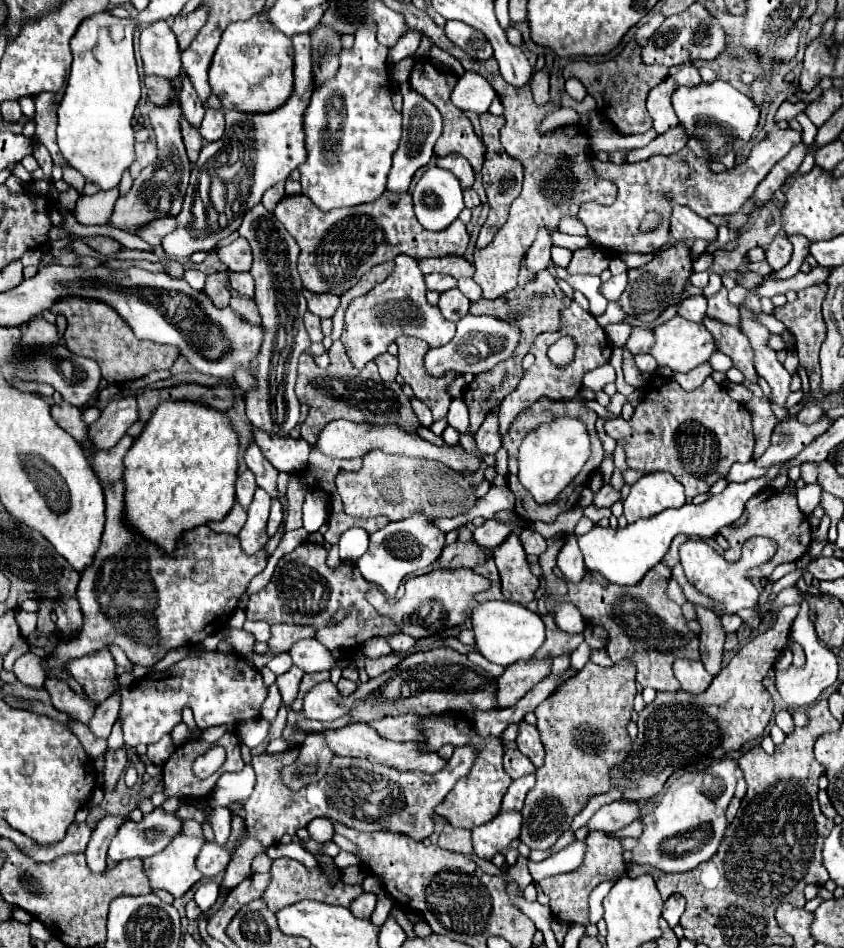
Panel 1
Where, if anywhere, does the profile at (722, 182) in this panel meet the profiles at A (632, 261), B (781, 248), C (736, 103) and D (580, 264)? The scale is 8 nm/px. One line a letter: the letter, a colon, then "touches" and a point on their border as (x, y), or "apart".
A: touches (633, 252)
B: apart
C: touches (696, 155)
D: touches (602, 249)

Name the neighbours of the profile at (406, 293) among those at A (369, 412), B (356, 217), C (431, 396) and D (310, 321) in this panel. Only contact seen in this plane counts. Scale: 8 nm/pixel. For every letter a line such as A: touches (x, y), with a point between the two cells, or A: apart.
A: touches (349, 357)
B: touches (405, 254)
C: touches (414, 337)
D: apart

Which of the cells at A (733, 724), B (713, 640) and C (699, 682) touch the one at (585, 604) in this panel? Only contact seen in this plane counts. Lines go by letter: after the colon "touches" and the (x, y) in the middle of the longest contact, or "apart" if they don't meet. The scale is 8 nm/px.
A: touches (667, 690)
B: touches (698, 646)
C: touches (673, 663)

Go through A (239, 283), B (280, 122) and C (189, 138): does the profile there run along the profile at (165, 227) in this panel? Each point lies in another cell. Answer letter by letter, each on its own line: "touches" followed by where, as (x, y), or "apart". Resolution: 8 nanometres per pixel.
A: apart
B: touches (171, 231)
C: apart

